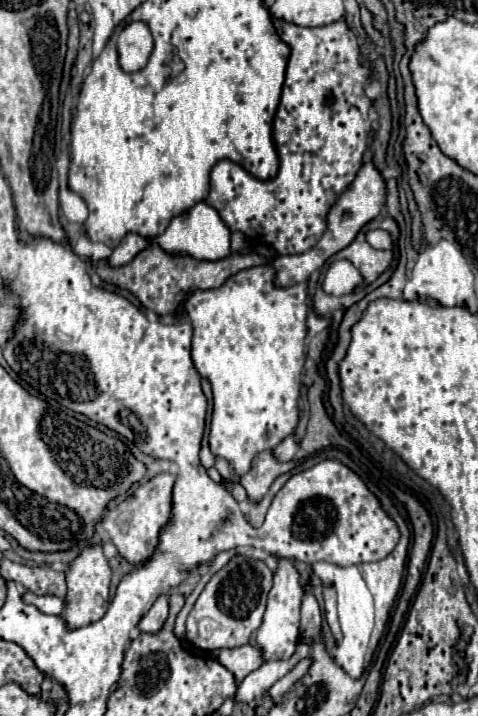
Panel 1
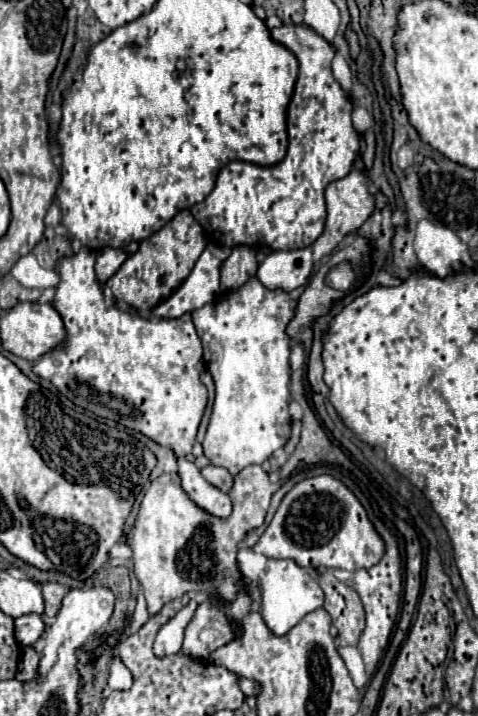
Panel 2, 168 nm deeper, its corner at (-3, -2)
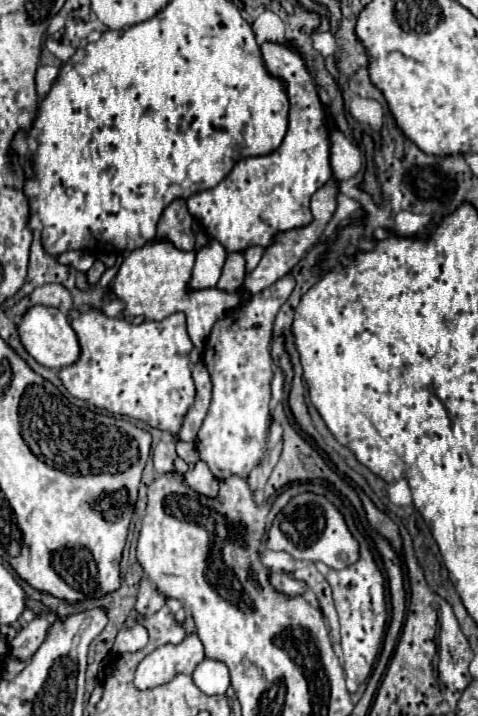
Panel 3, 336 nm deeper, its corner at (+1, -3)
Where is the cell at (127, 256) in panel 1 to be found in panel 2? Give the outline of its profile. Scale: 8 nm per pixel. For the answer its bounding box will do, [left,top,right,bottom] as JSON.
[95,248,127,282]

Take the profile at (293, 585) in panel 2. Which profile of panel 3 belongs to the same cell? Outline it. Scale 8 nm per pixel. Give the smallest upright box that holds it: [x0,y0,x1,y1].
[269,571,307,597]

